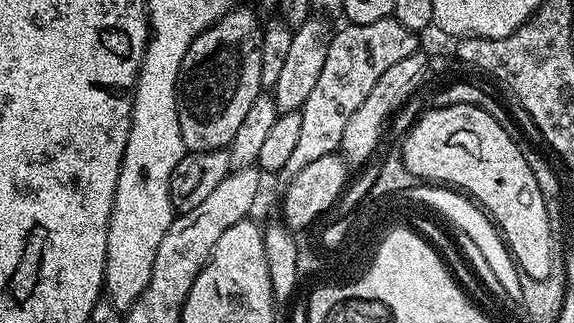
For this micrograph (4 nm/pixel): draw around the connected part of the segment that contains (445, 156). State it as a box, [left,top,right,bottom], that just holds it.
[402,105,553,280]

